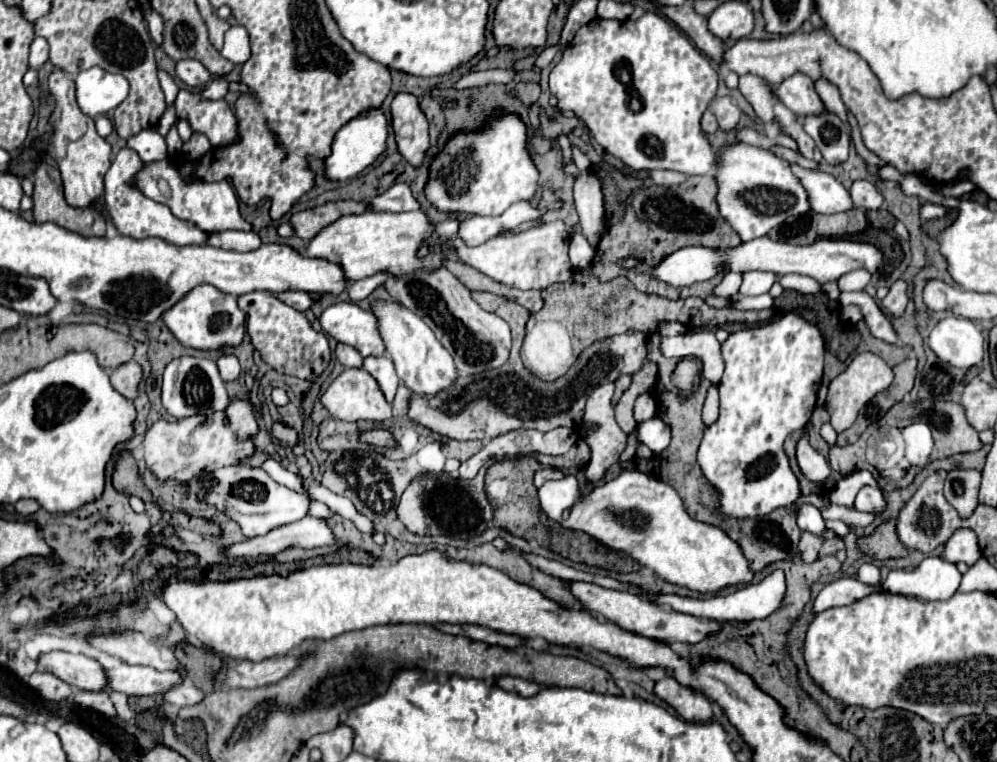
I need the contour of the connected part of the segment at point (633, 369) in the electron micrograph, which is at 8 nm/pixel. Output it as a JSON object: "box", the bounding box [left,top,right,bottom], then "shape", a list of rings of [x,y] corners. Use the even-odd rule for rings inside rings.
{"box":[408,291,648,441],"shape":[[[474,291],[472,297],[482,309],[488,309],[510,323],[512,349],[510,349],[508,365],[502,365],[496,371],[488,371],[480,379],[476,379],[476,375],[472,377],[460,375],[456,385],[452,385],[452,389],[444,389],[444,393],[440,393],[440,397],[434,397],[432,401],[412,395],[408,417],[444,437],[490,441],[514,429],[538,429],[538,431],[552,431],[556,427],[578,429],[584,417],[586,391],[592,391],[602,383],[616,381],[624,373],[634,375],[648,361],[646,335],[642,331],[630,329],[626,333],[592,343],[580,353],[580,357],[568,369],[566,375],[546,383],[534,377],[532,373],[528,373],[528,369],[524,369],[520,361],[520,347],[526,333],[526,321],[530,317],[530,311],[510,299],[492,293]]]}

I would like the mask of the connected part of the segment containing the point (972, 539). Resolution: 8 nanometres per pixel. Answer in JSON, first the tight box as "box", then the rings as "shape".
{"box":[944,529,981,566],"shape":[[[958,529],[946,543],[944,555],[946,561],[952,563],[968,563],[968,566],[976,565],[981,557],[981,551],[976,543],[976,533],[970,529]]]}

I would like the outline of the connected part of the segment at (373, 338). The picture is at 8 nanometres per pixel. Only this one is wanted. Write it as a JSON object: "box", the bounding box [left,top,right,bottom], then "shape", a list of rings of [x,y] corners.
{"box":[320,303,386,357],"shape":[[[336,303],[328,307],[320,323],[328,335],[358,349],[362,357],[380,357],[386,351],[376,315],[360,309],[356,303]]]}

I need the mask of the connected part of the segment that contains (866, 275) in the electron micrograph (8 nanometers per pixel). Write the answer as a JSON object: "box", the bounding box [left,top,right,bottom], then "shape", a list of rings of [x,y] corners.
{"box":[837,269,872,291],"shape":[[[859,269],[847,273],[837,281],[838,288],[844,291],[863,291],[870,283],[872,274],[865,269]]]}

